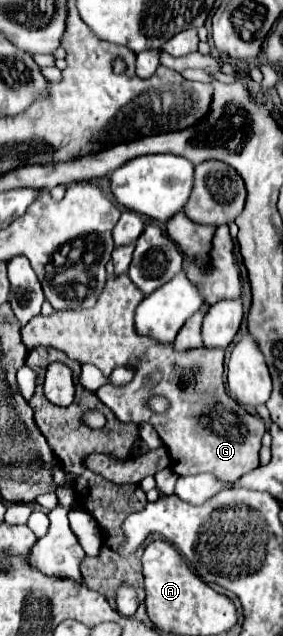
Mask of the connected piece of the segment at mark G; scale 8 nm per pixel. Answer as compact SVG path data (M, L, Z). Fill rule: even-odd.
M128 275L108 277L94 309L54 311L52 315L40 313L22 327L22 341L28 349L38 345L60 349L70 359L96 365L106 377L116 365L132 367L132 383L124 387L100 387L96 391L100 401L120 421L152 423L164 441L172 459L172 469L178 475L212 473L220 481L238 481L242 475L258 467L260 439L264 435L262 419L250 415L232 397L228 397L222 369L224 349L198 347L178 353L172 343L158 343L136 333L134 311L142 297L142 291L134 287ZM150 395L168 397L168 411L162 415L150 413L146 407L146 399Z

